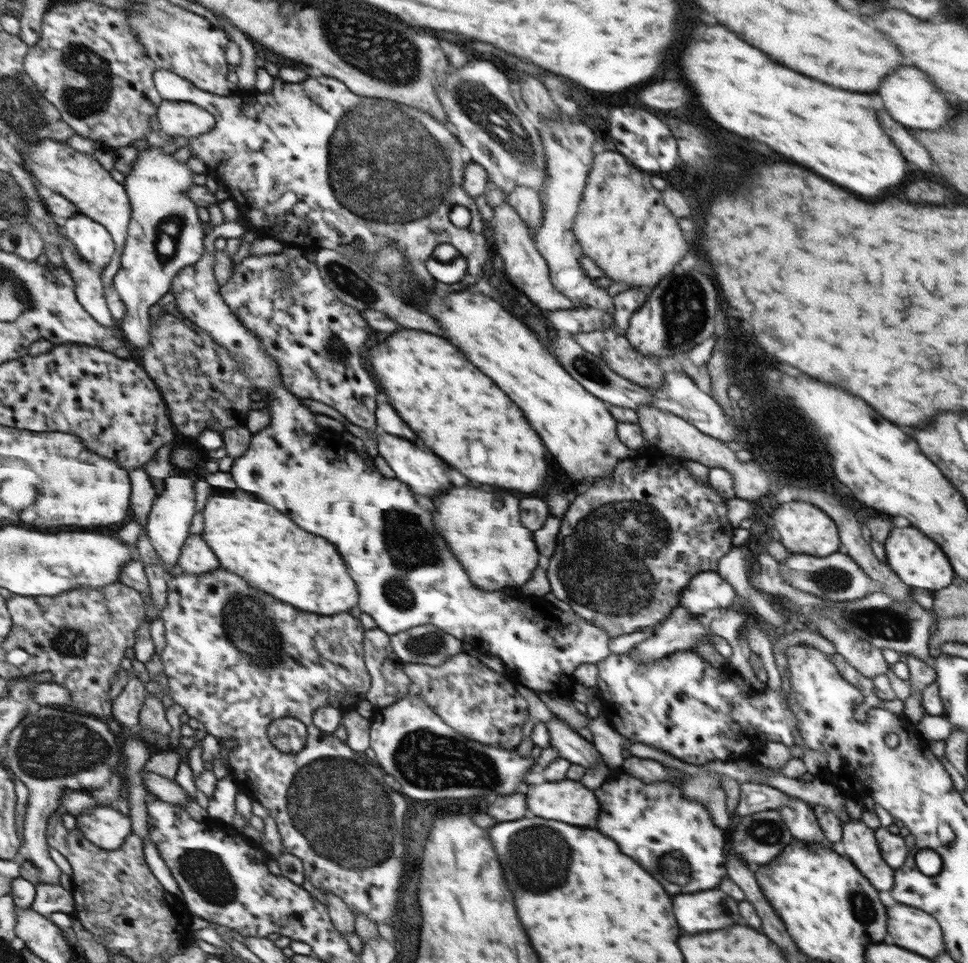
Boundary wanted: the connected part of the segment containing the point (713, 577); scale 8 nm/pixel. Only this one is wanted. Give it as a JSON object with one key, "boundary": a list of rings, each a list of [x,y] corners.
{"boundary":[[[704,571],[696,575],[683,589],[680,607],[696,615],[712,609],[728,609],[736,596],[734,587],[717,572]]]}

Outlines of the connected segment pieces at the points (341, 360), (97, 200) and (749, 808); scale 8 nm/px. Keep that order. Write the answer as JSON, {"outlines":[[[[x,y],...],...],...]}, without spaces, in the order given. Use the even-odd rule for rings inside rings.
{"outlines":[[[[285,245],[283,252],[269,255],[250,255],[240,265],[235,265],[235,275],[222,288],[222,294],[232,310],[240,316],[243,324],[250,328],[267,345],[272,357],[282,367],[285,386],[301,399],[324,402],[341,412],[350,422],[369,432],[378,431],[374,410],[376,396],[380,392],[378,382],[372,378],[364,364],[366,342],[370,338],[370,326],[360,315],[361,310],[340,300],[322,276],[317,261],[306,257],[306,248]],[[283,277],[292,280],[292,287],[284,287]]],[[[44,140],[38,146],[32,146],[30,156],[23,159],[42,185],[77,204],[82,215],[91,216],[96,222],[104,224],[112,232],[118,248],[125,250],[134,216],[131,196],[126,185],[114,180],[95,155],[80,152],[70,142]]],[[[761,783],[740,784],[740,800],[734,812],[736,819],[765,810],[779,810],[788,805],[788,795]]]]}

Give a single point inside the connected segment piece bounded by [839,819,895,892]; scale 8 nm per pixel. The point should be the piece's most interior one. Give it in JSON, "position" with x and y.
{"position":[858,842]}

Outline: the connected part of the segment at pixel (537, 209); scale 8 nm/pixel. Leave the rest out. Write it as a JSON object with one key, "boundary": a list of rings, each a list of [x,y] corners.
{"boundary":[[[516,187],[512,193],[507,195],[507,200],[516,208],[516,212],[522,217],[531,234],[536,227],[544,223],[544,208],[540,202],[538,191],[530,187]]]}

